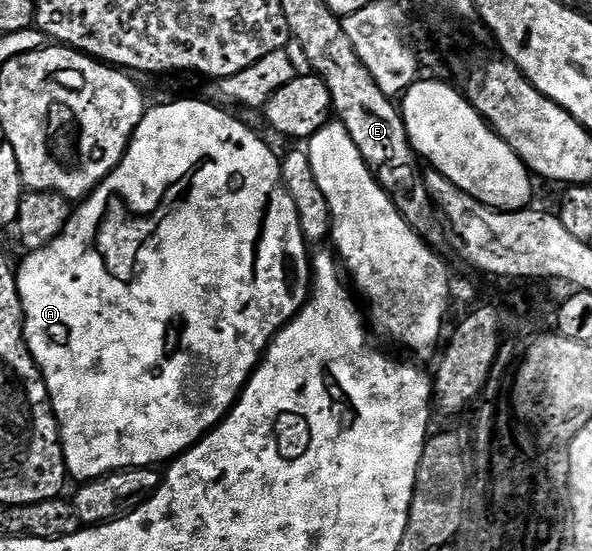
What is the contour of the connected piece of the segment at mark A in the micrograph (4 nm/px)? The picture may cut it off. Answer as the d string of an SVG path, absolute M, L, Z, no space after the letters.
M177 99L163 107L146 108L143 119L139 127L135 127L133 138L129 140L127 151L123 159L116 165L107 176L100 181L93 189L92 193L80 202L70 212L69 222L63 227L63 231L47 247L32 250L29 257L20 266L16 266L17 290L21 296L21 306L25 312L25 342L29 345L31 355L35 363L40 367L43 379L47 383L49 392L49 401L53 404L53 416L57 418L57 425L61 429L61 446L65 456L65 472L70 478L73 477L77 483L93 481L97 477L105 477L109 473L117 473L121 469L148 469L150 467L161 467L166 463L178 457L179 454L185 453L192 445L202 441L207 433L210 433L220 421L224 419L229 412L233 410L233 404L239 399L239 395L245 389L249 382L250 375L257 370L261 364L261 358L265 356L265 350L273 342L273 336L285 328L289 322L305 306L311 292L311 253L307 248L307 242L301 224L295 203L283 183L281 174L281 157L273 154L273 149L257 134L256 128L245 124L240 116L232 117L229 113L224 113L217 105L208 105L205 101L183 101Z

